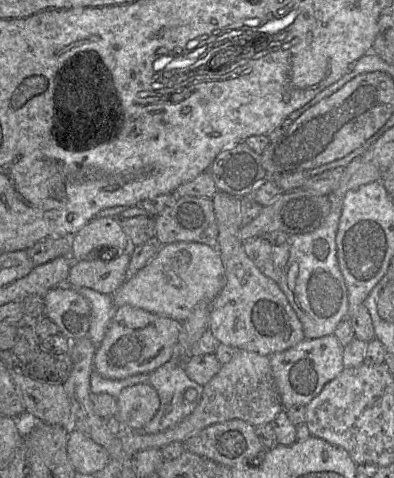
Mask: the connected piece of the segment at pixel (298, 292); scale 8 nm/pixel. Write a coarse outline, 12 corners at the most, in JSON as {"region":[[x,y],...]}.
{"region":[[340,202],[317,229],[289,234],[277,284],[305,339],[348,318],[336,247]]}

